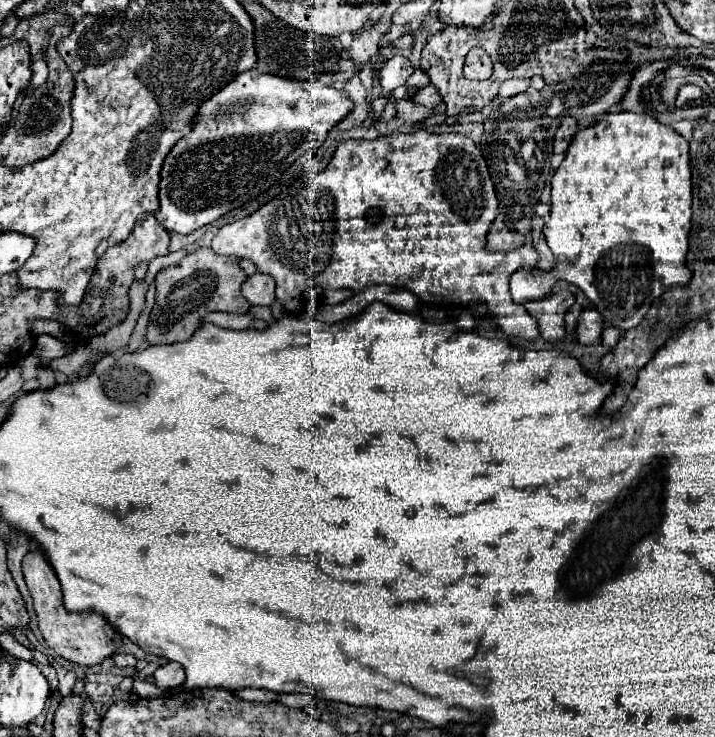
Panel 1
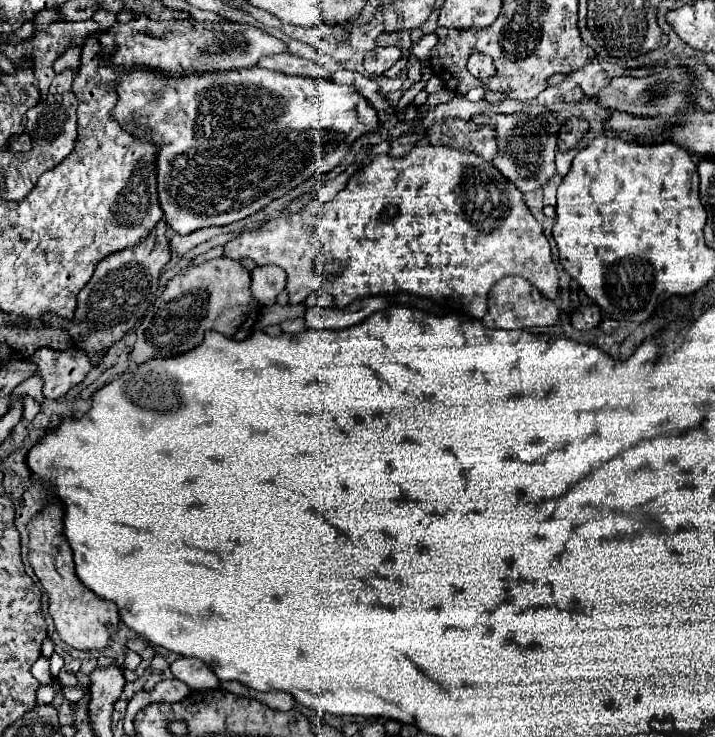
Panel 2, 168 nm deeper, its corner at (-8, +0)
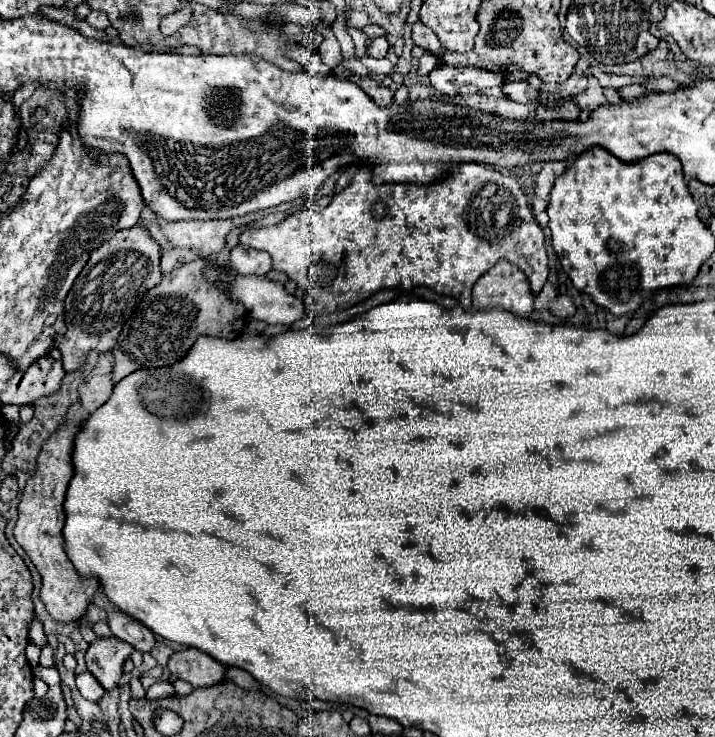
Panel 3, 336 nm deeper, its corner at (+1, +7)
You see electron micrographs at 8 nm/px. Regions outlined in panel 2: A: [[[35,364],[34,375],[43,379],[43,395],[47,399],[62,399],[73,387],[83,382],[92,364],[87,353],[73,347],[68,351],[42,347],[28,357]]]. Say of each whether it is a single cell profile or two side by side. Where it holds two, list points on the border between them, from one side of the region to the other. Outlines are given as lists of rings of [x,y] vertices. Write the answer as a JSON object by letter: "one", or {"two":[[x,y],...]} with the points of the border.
{"A":"one"}

